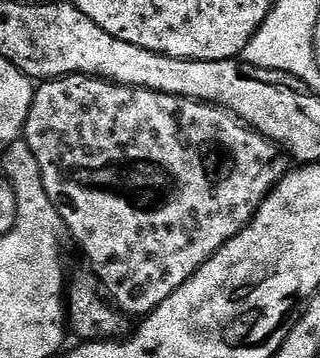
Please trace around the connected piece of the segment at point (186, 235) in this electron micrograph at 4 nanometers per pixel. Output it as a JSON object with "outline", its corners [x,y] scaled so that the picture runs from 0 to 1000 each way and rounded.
{"outline":[[[263,207],[141,223],[106,249],[72,391],[91,405],[97,425],[109,425],[109,447],[122,447],[122,480],[134,492],[134,525],[159,570],[184,592],[200,640],[216,640],[219,659],[266,707],[294,771],[316,785],[313,807],[344,835],[466,832],[463,852],[478,860],[509,849],[509,838],[522,838],[534,816],[556,810],[700,676],[722,670],[772,628],[797,589],[816,578],[825,553],[897,483],[897,441],[878,411],[781,352],[744,341],[741,327],[688,296],[656,296],[650,285],[613,285],[594,274],[522,268],[509,257],[375,240],[356,229],[331,229],[322,218],[281,218]]]}

